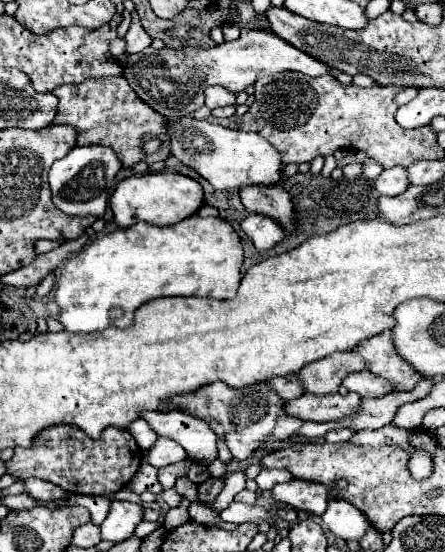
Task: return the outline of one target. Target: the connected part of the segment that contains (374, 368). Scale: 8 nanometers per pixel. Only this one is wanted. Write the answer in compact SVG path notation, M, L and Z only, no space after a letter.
M390 330L372 336L366 342L360 342L356 352L368 362L368 370L374 376L386 378L394 386L394 392L412 390L414 384L422 380L422 376L410 370L410 366L402 362L402 358L396 354L396 348L390 338Z

